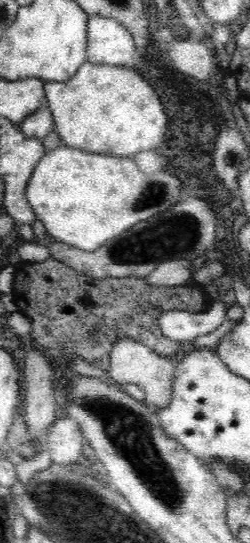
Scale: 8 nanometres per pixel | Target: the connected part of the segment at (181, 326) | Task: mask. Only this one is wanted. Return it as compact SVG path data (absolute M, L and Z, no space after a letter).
M217 296L205 312L163 312L159 316L159 329L169 340L181 342L186 346L189 341L194 341L203 334L215 332L227 318L227 309Z

